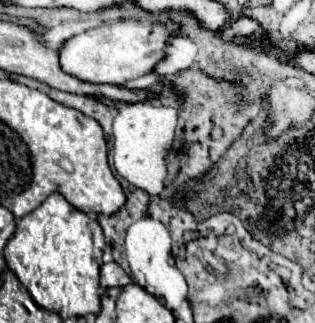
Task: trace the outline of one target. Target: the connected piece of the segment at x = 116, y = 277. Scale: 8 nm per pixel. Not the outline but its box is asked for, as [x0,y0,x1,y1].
[100,262,132,288]

